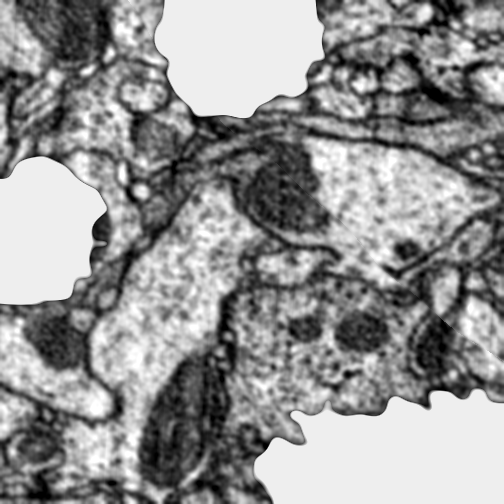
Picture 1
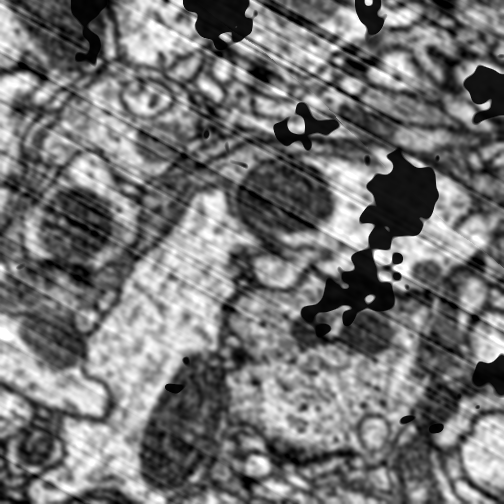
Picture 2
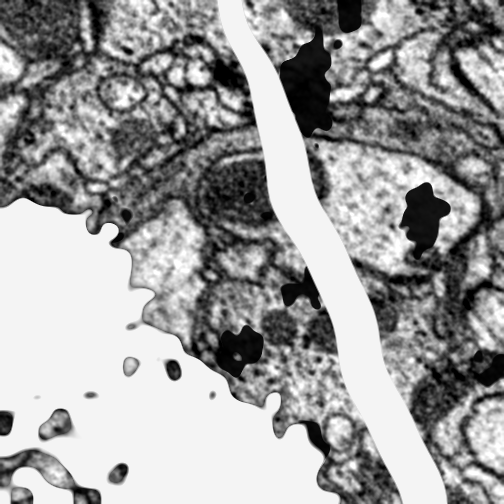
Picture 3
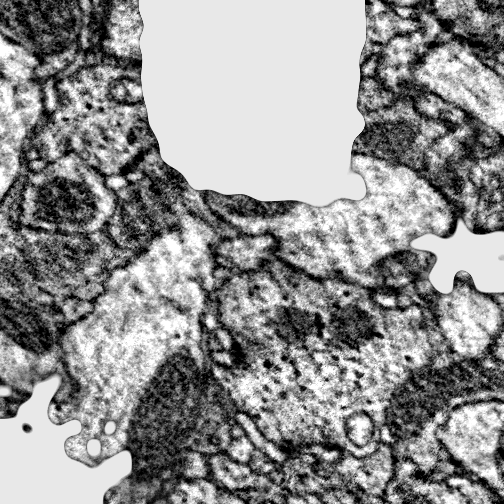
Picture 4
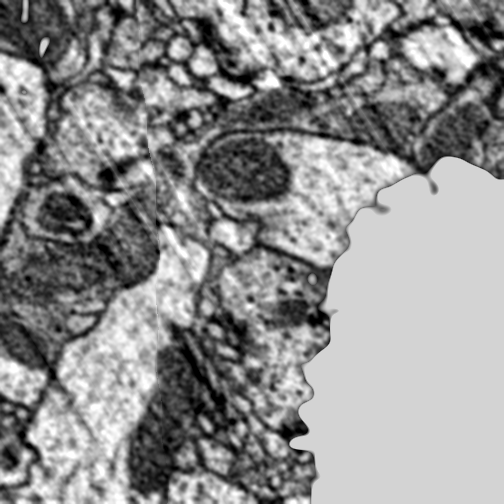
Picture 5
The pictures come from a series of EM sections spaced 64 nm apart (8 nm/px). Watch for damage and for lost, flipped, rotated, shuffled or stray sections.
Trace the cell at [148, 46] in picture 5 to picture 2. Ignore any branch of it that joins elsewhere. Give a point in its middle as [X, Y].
[184, 71]

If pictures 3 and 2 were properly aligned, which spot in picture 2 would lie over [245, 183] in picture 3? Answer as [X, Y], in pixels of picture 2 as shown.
[278, 187]

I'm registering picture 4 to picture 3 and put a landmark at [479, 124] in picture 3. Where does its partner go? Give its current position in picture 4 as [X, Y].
[463, 129]

